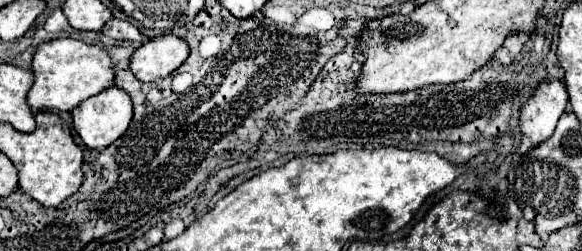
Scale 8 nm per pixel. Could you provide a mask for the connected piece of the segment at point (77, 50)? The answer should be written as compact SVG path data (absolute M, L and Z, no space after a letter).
M56 38L56 40L48 40L42 42L34 54L32 60L32 70L34 70L34 86L28 92L28 104L34 112L38 110L52 110L52 112L72 112L76 106L80 106L86 98L114 86L114 78L116 78L116 70L112 64L112 58L106 50L102 50L102 46L98 44L84 44L80 40L74 38Z

